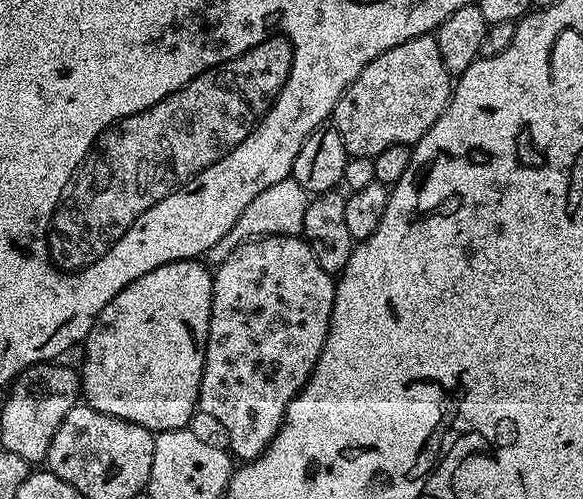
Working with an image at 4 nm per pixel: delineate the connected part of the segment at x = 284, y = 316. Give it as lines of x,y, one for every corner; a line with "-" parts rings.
261,236
258,240
247,240
215,269
198,408
220,423
221,430
228,435
227,447
237,461
258,459
278,434
292,399
304,389
322,354
335,293
333,273
318,266
314,250
300,236

